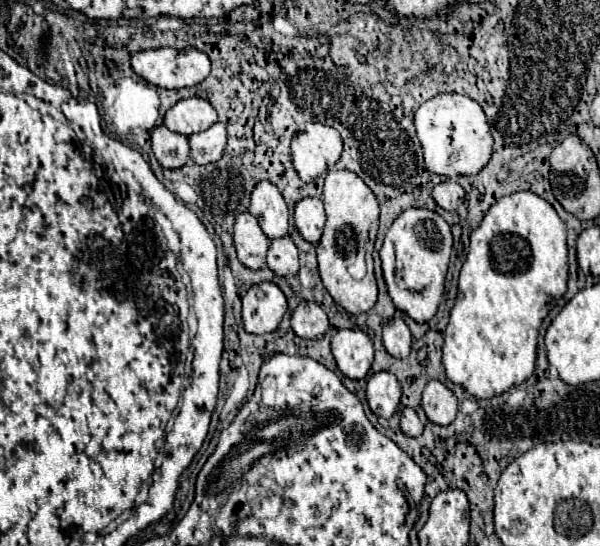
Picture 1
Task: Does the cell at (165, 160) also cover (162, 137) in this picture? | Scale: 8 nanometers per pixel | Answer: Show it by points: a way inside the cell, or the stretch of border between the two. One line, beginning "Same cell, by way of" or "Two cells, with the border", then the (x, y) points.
Same cell, by way of (159, 149)

